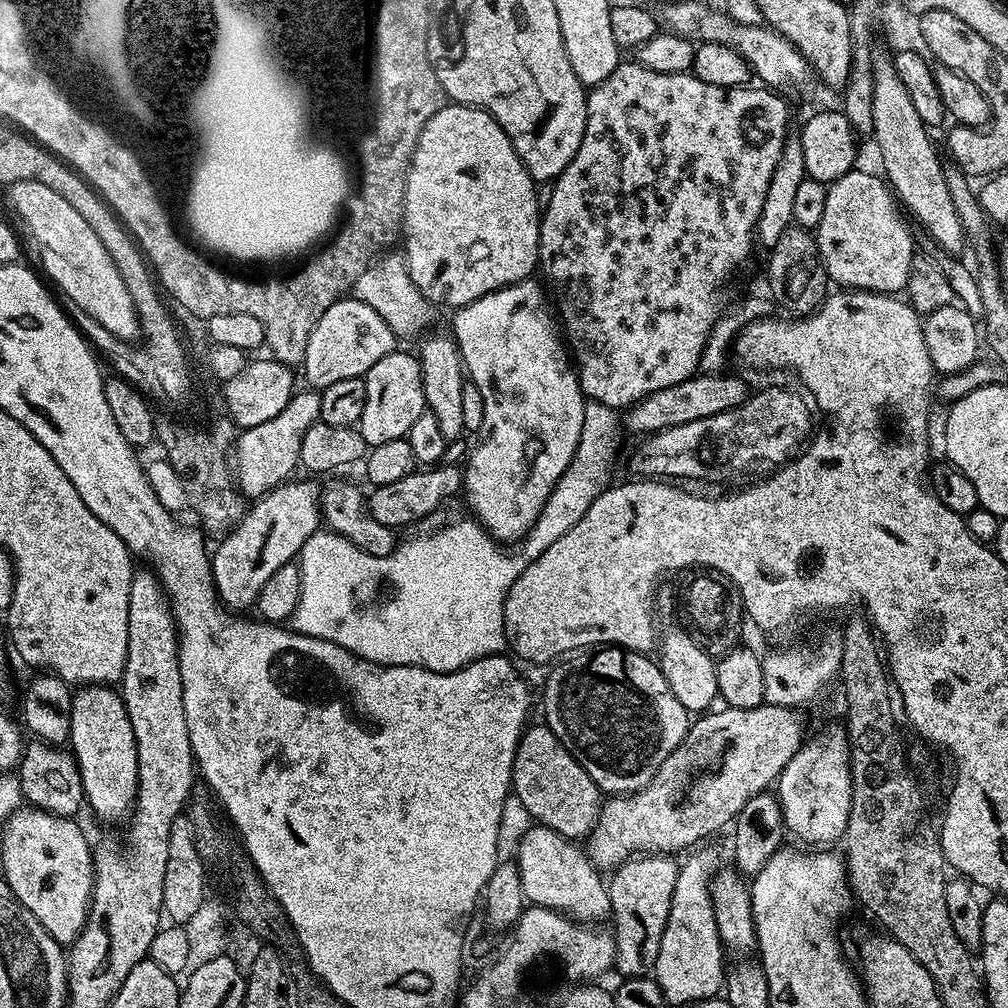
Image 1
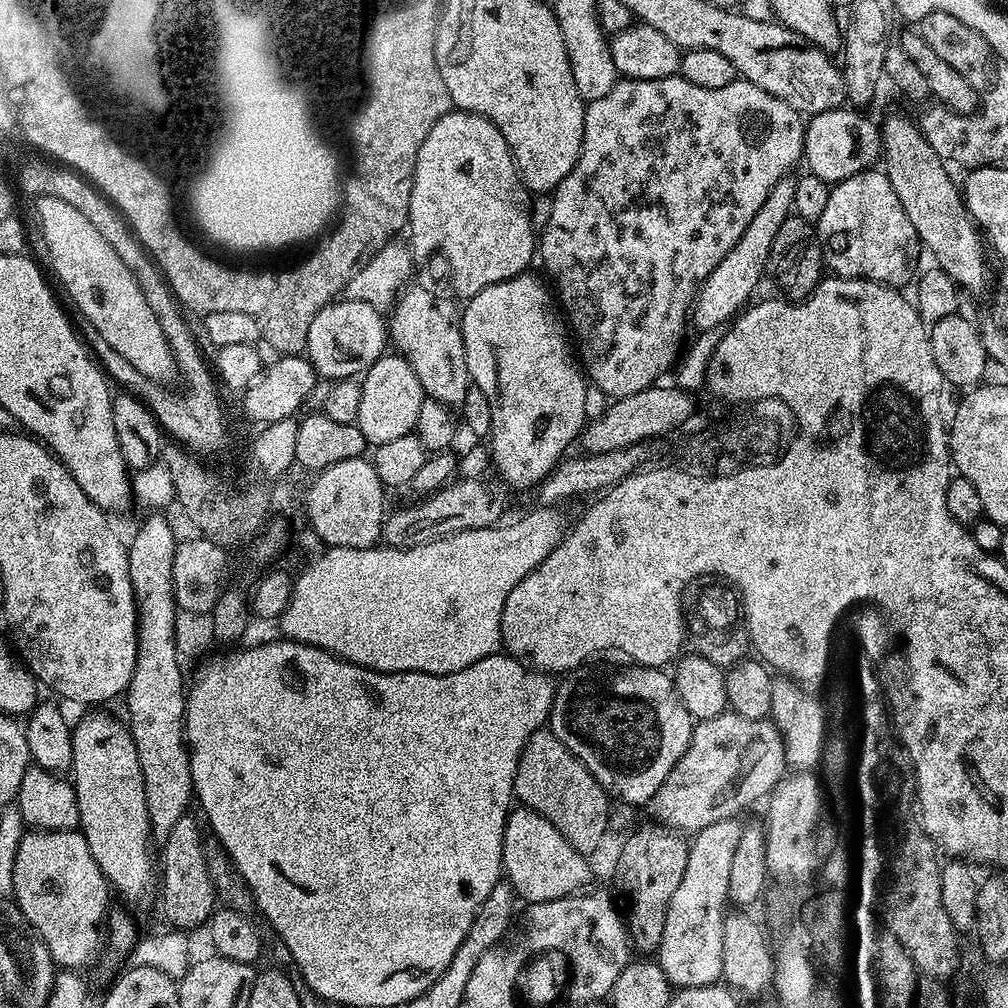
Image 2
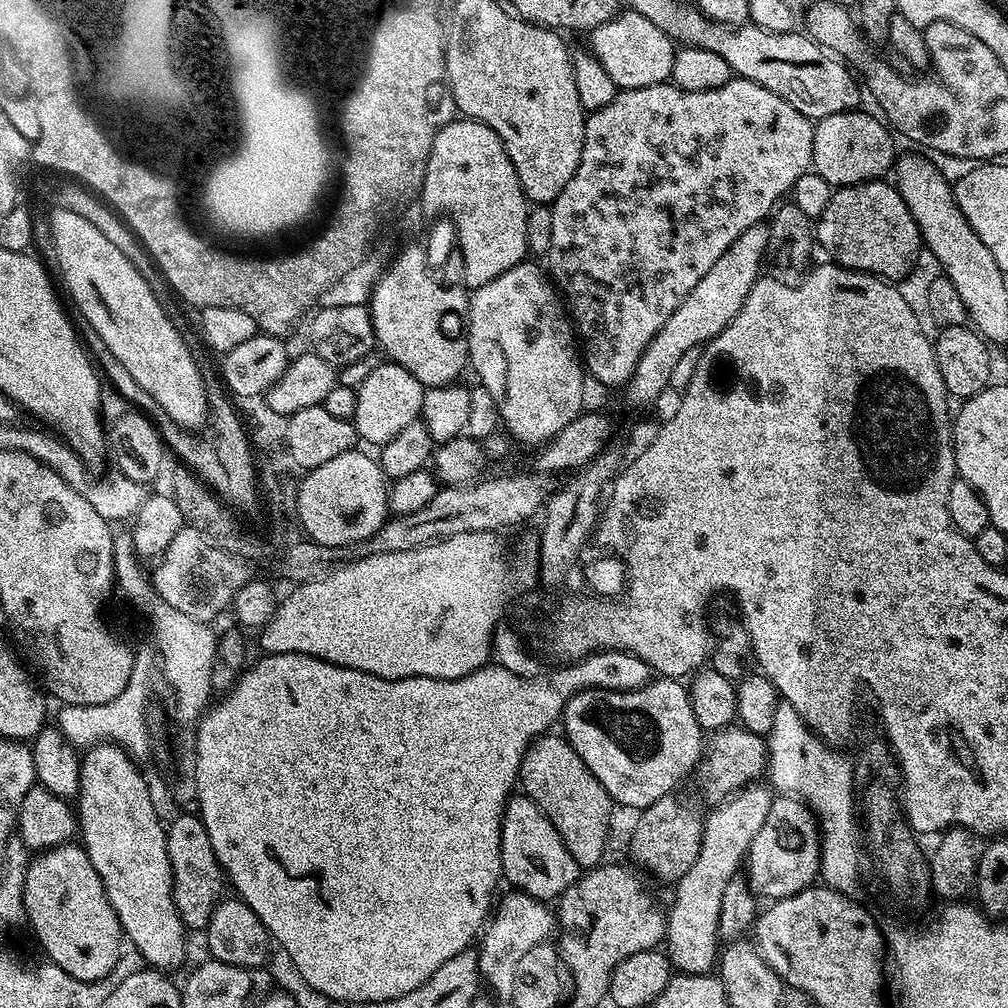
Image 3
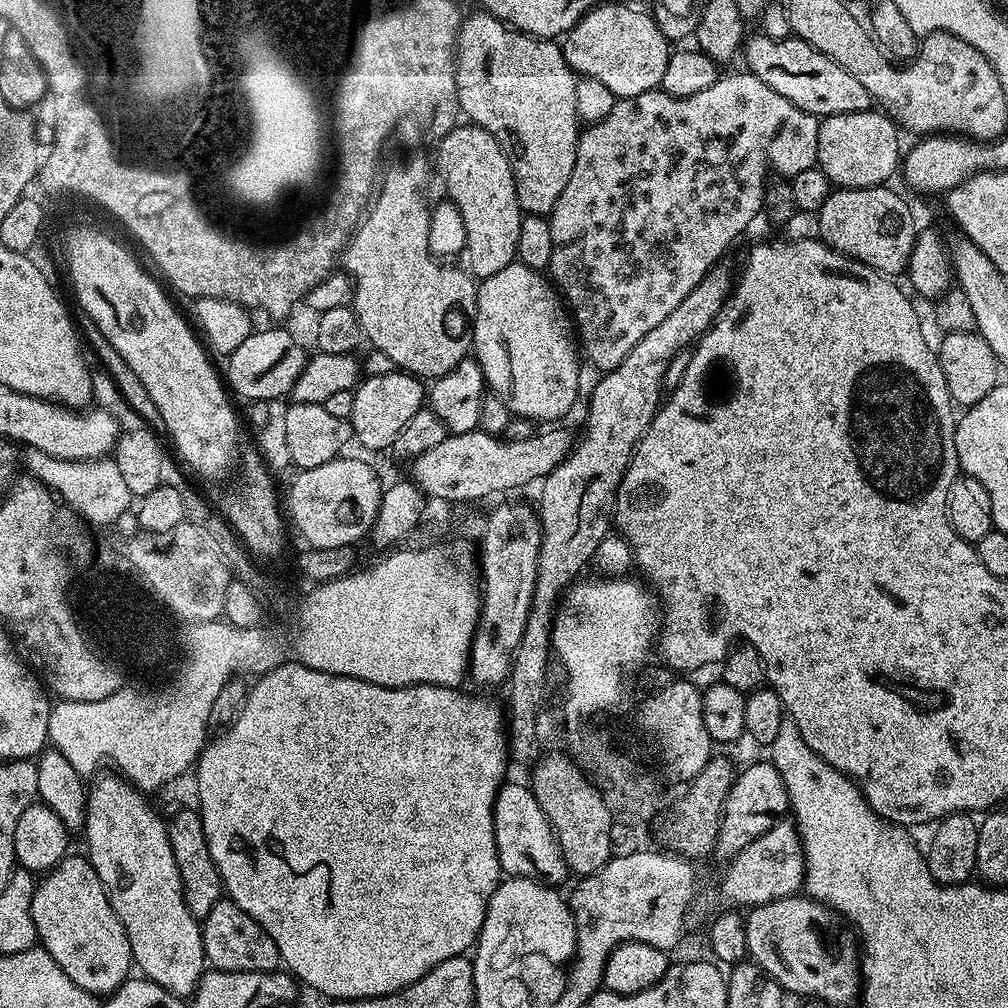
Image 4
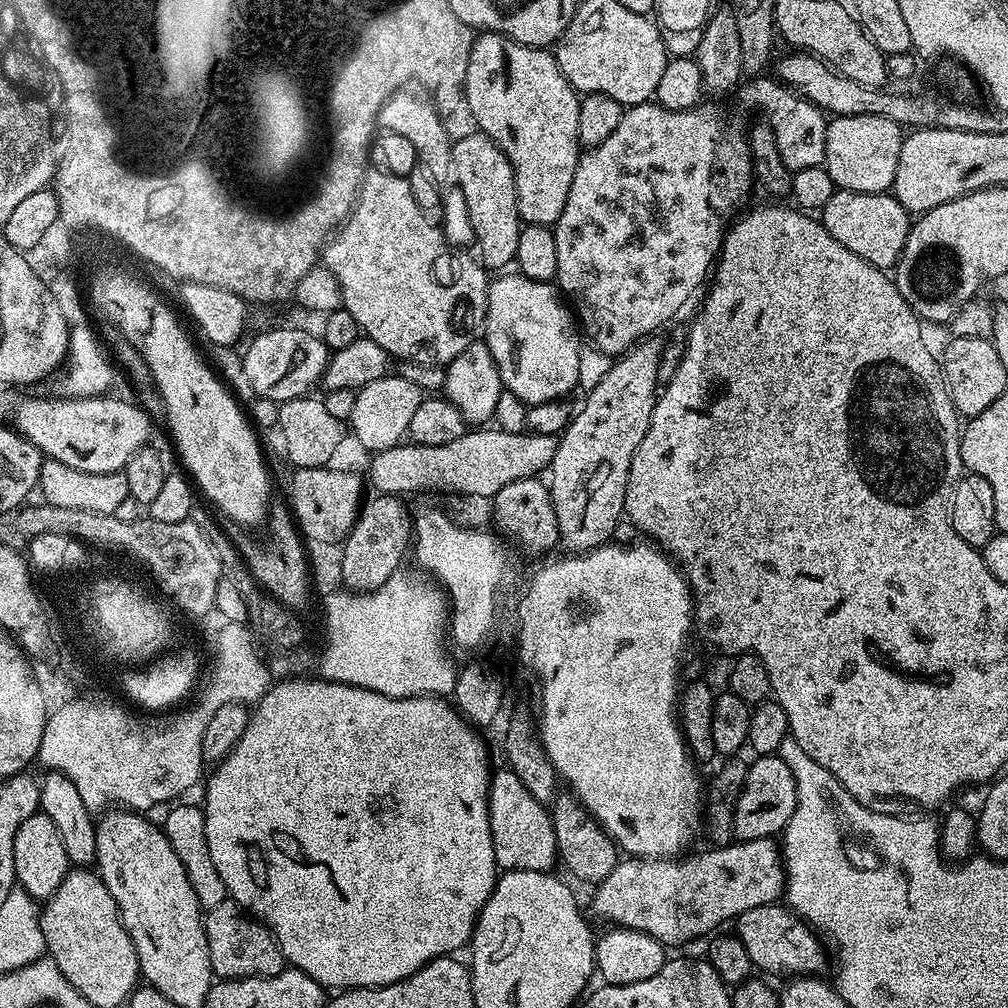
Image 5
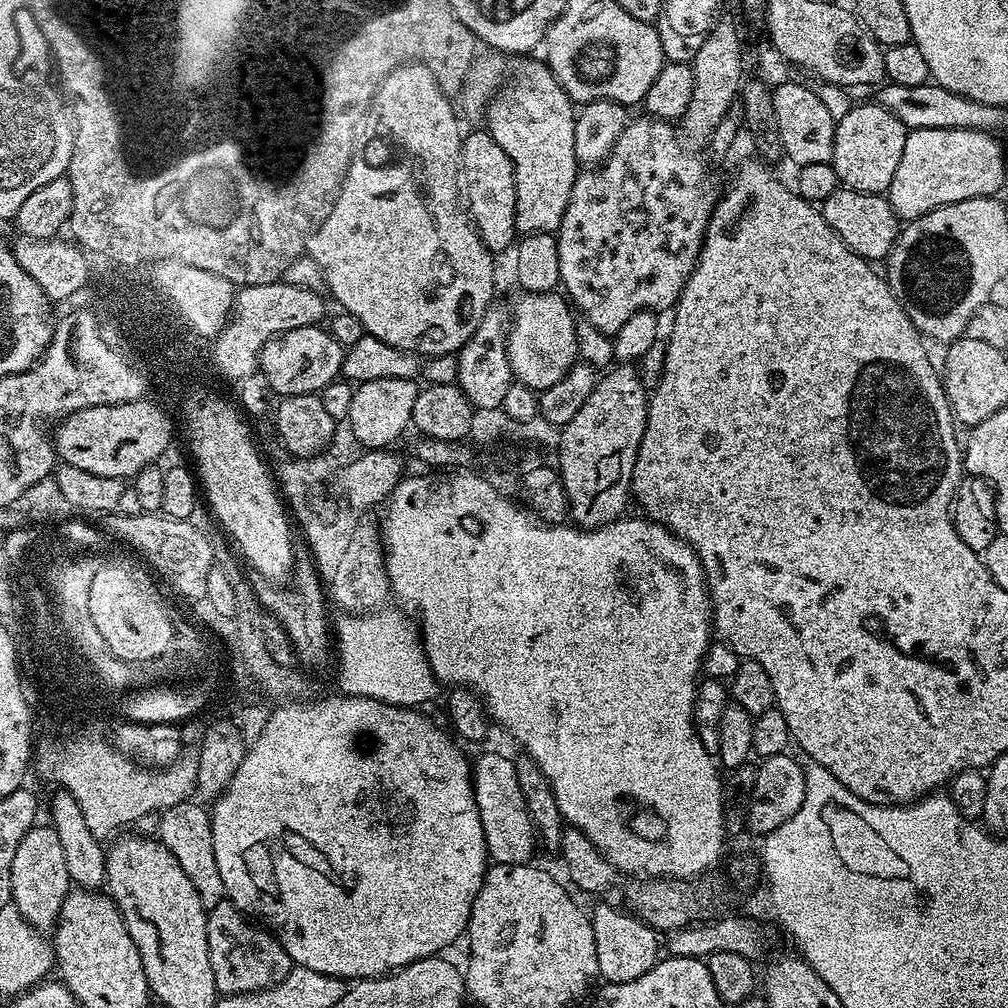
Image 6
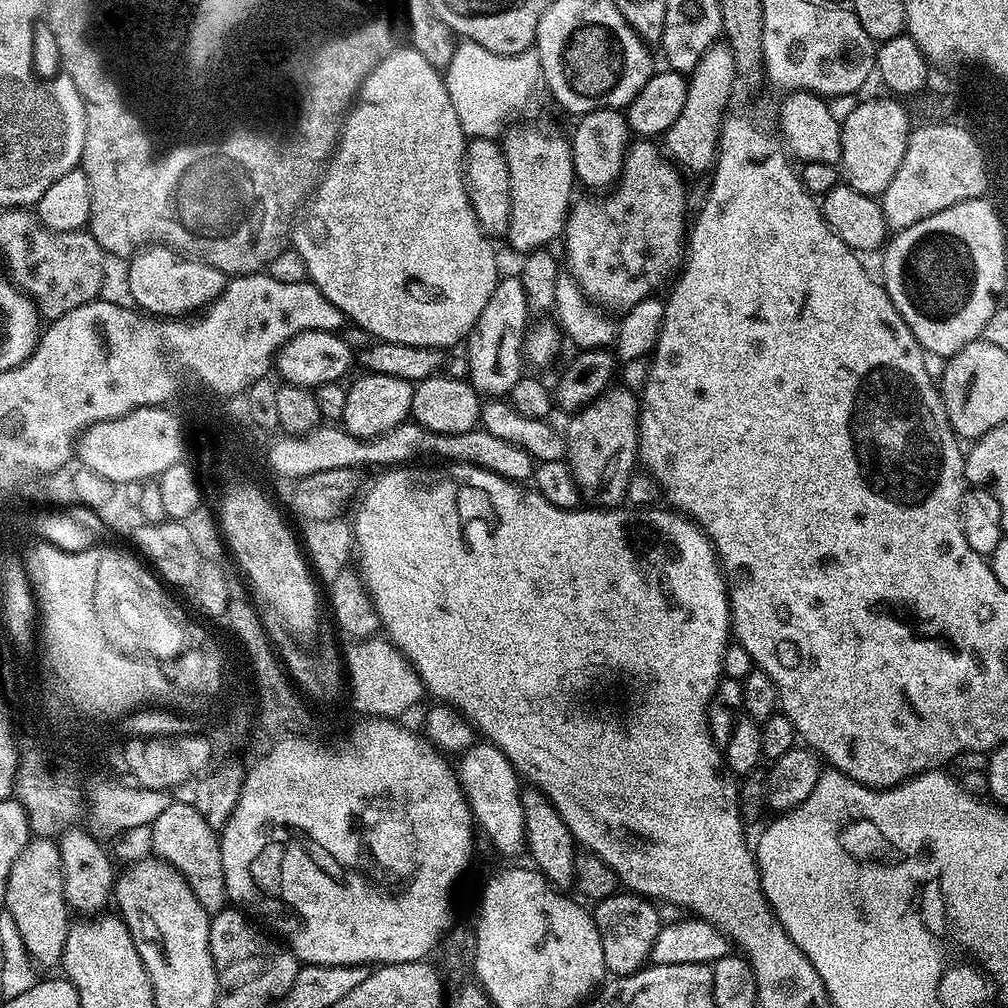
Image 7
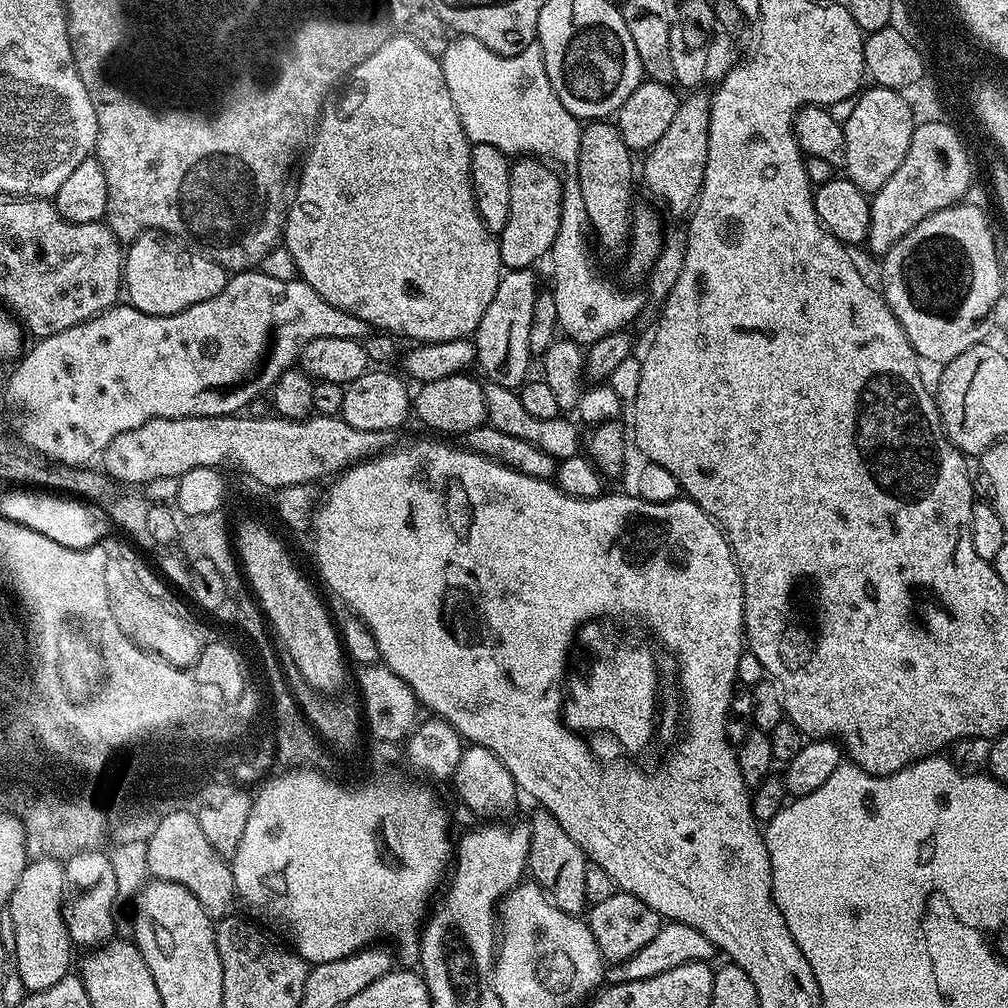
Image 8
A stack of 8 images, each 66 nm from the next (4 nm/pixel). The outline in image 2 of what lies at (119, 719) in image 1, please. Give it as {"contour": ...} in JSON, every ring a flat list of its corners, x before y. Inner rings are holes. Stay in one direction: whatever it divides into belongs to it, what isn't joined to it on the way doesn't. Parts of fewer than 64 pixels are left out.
{"contour":[[92,710,89,716,75,721,72,728,72,767,70,779,76,786,78,798,78,814,80,815,79,831,84,833,90,846,90,854,94,854,94,862,102,870,109,885,124,900,132,904,140,904,148,900,158,888,158,872,152,869,152,823,148,813,146,786,142,778,142,766,138,762,138,750,132,733,123,719,115,720,108,710]]}

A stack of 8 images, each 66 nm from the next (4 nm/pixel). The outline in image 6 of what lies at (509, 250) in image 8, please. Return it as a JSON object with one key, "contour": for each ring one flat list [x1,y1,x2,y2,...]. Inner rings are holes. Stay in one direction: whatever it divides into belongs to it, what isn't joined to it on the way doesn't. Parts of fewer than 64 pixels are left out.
{"contour":[[528,58,524,65,516,72,516,77,509,82,508,85,501,87,496,95,488,101,486,105,486,131,492,135,494,142,498,142,498,146,502,146,502,150,506,150,506,154,510,158,510,162,514,166,514,190,516,191,516,230,517,233,524,236,540,235,543,232,555,233,562,222,562,214,566,214,566,202,570,202,570,190,574,186,578,175,578,161,574,154,574,122,576,121,577,109,574,102,566,94,566,90,562,90,562,86,558,86,558,82,554,78,552,71,548,69,547,63,543,59]]}

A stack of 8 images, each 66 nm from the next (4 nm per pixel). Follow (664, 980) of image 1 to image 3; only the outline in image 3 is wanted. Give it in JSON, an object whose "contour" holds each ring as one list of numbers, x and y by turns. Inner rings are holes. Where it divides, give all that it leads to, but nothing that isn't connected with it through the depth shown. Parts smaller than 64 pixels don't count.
{"contour":[[753,782,748,787,741,788,739,792,733,792,727,800,719,801,713,807,716,809,709,816,707,813,703,817,704,833,702,846,698,850,698,858,694,858,694,866,690,866,690,870,686,870,686,874,682,874,682,878,675,881,676,893,672,896,672,905,669,903,666,908,668,917,666,955,677,973,708,974,713,971,718,960,718,941,720,940,718,914,722,910,722,894,726,890,726,882,735,878,741,869,748,855,750,842,754,842,758,830,762,830,762,822,766,822,766,814,770,814,773,799,774,792,771,787,760,782]]}

